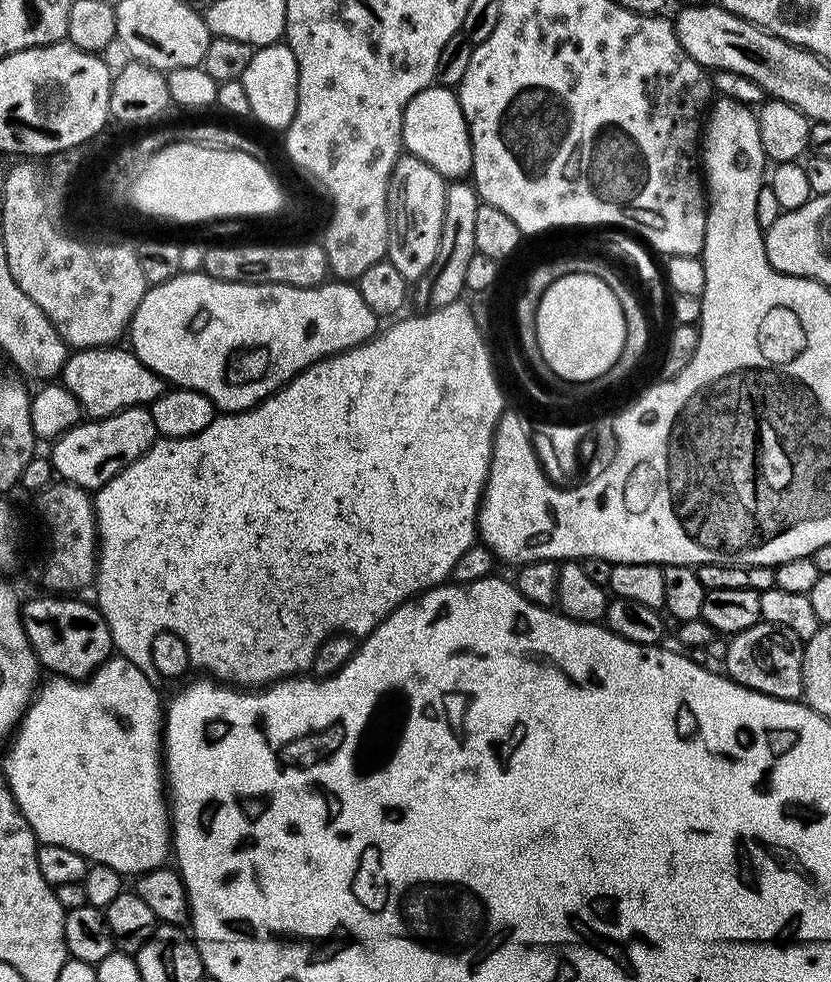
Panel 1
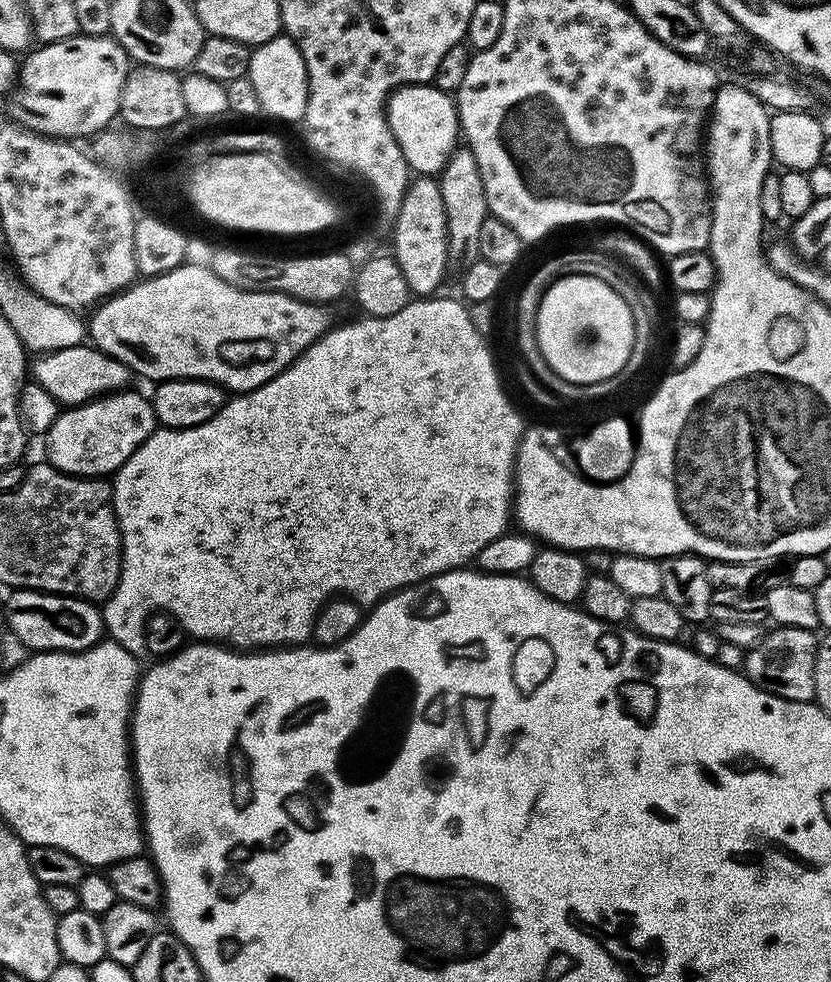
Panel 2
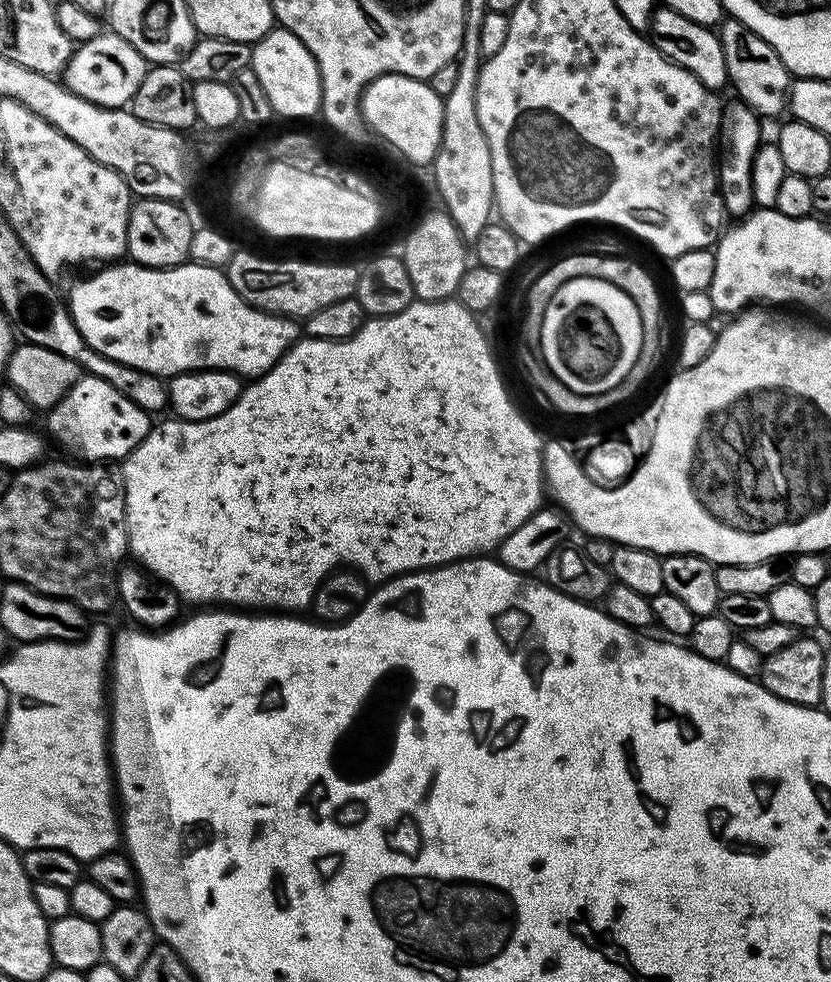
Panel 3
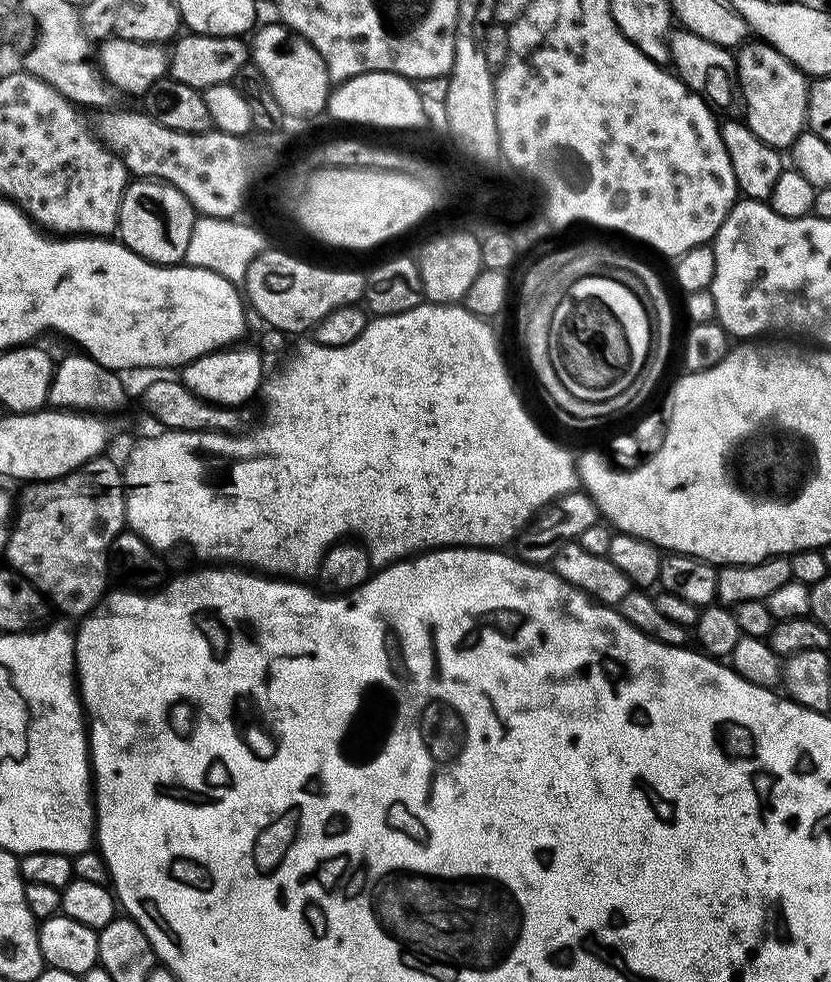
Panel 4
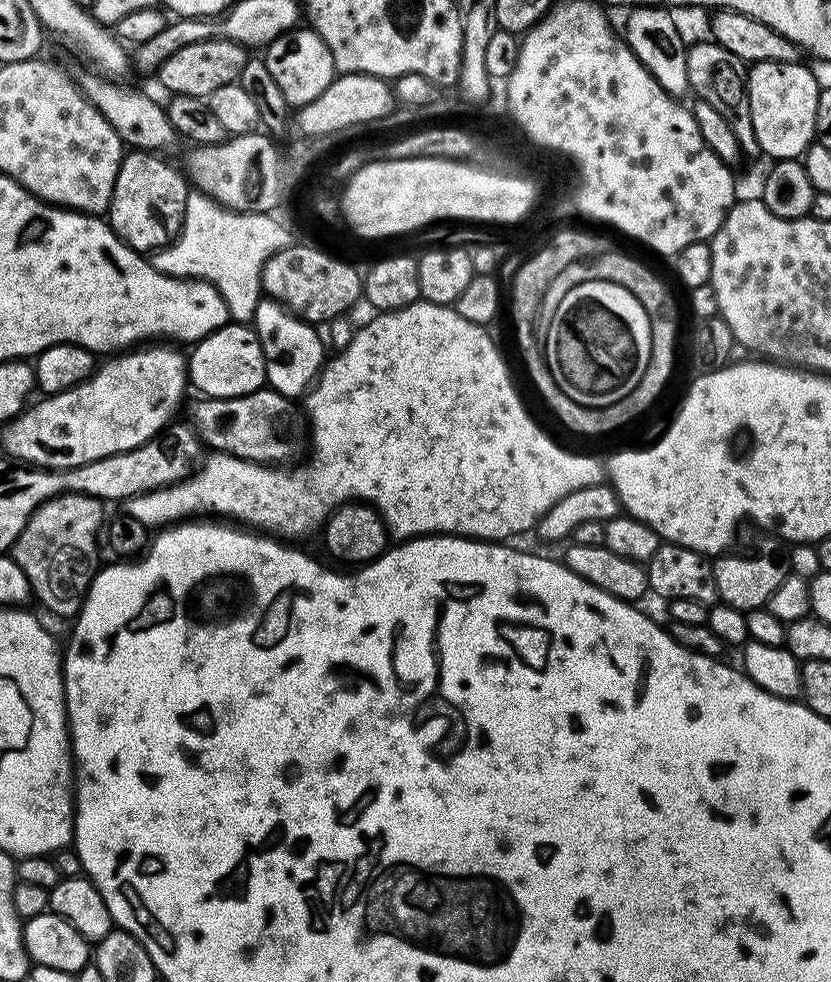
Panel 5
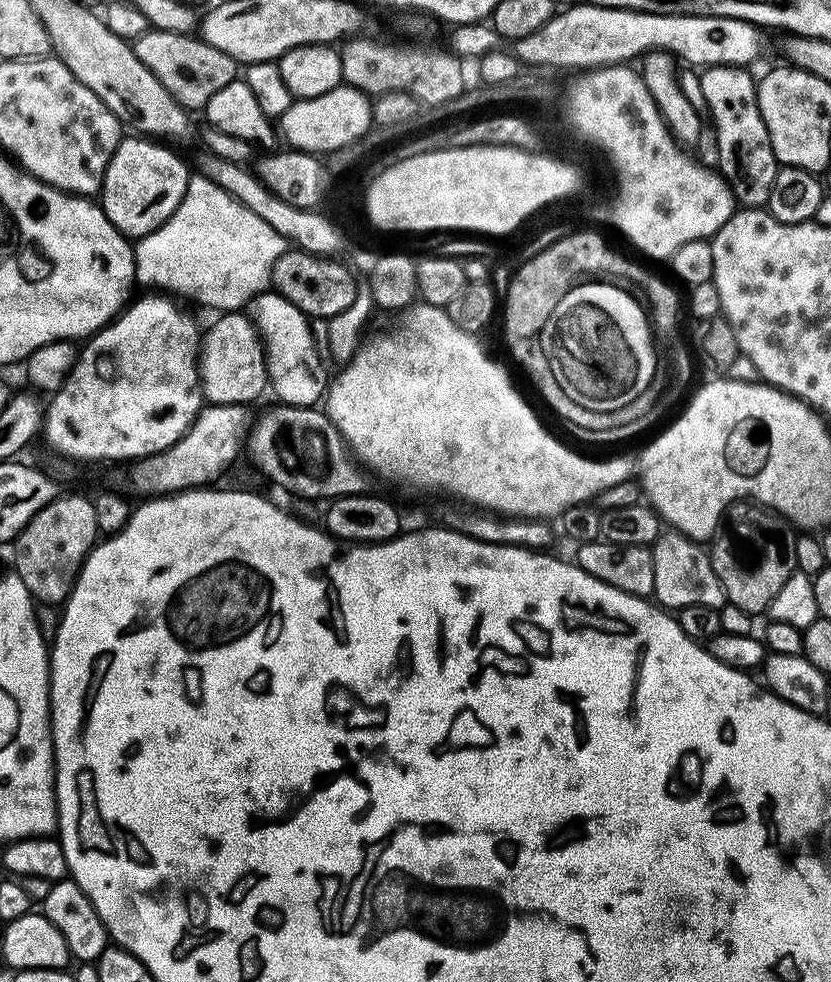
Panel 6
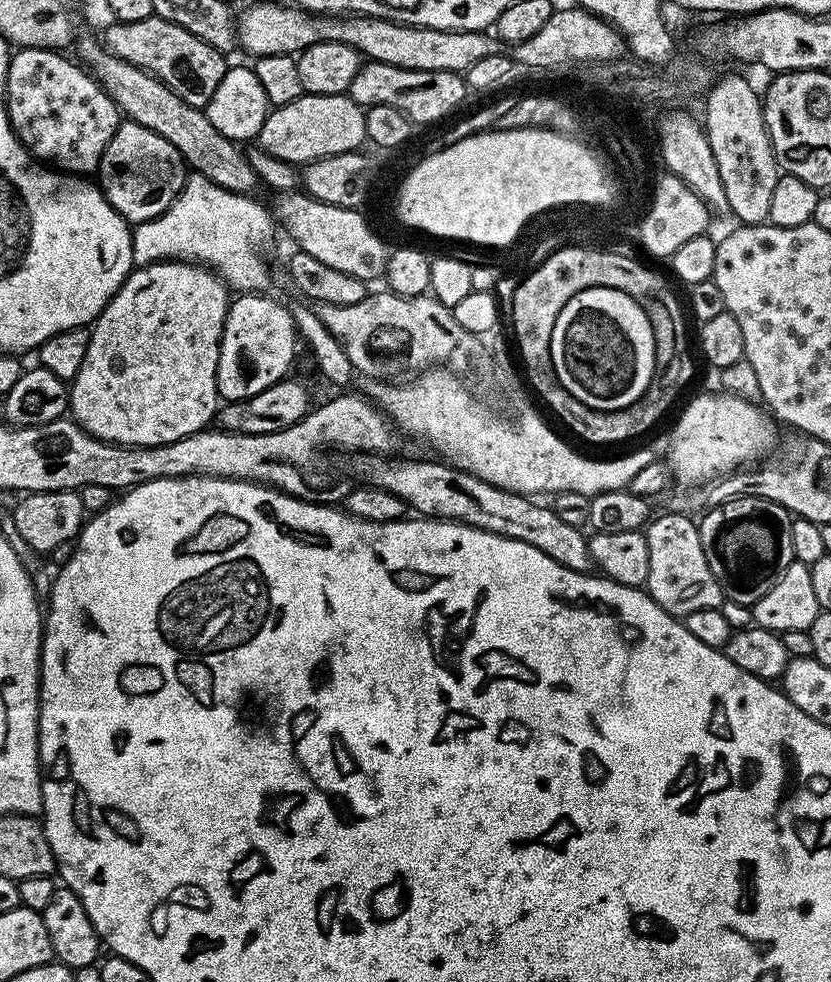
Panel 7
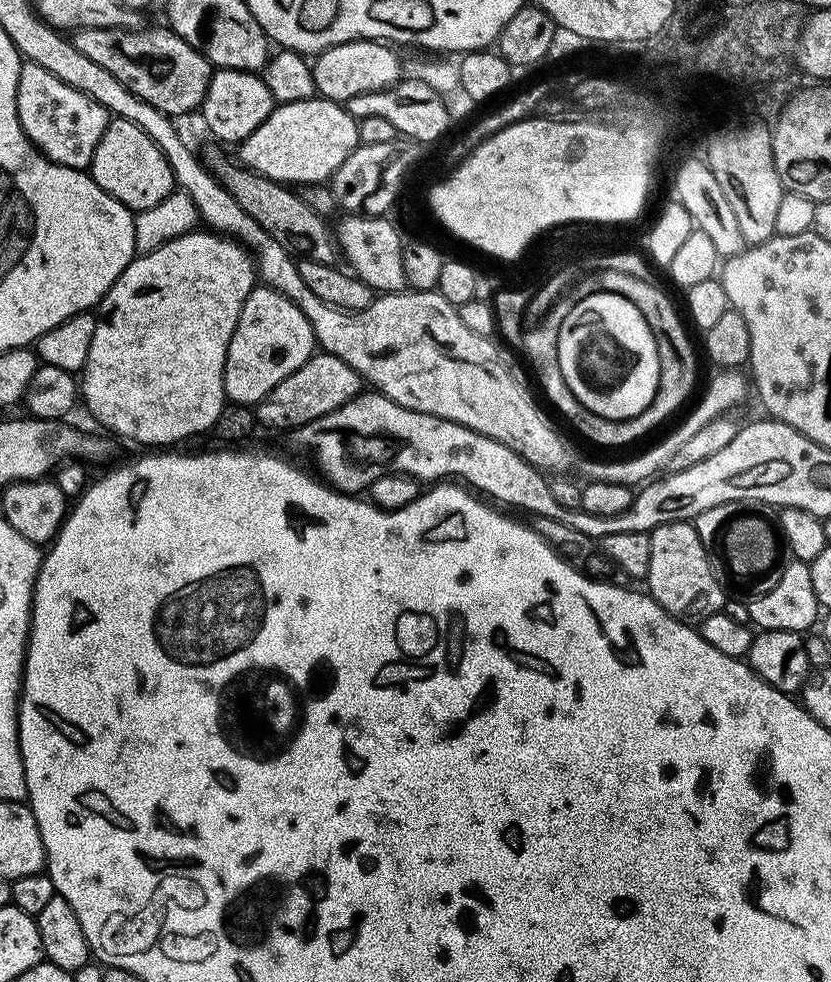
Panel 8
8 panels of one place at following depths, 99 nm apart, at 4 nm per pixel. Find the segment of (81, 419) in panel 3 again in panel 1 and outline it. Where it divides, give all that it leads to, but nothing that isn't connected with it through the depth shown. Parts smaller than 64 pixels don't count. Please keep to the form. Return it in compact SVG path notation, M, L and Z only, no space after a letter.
M144 406L123 408L101 420L88 418L66 430L66 434L59 436L51 445L52 470L63 483L95 490L110 482L110 478L130 466L130 462L144 456L157 439L154 418L151 411Z

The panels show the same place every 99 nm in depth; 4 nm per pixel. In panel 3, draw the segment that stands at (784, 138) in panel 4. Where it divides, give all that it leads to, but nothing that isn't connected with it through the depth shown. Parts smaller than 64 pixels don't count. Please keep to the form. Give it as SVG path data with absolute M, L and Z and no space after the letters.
M728 18L719 25L718 35L720 45L726 54L726 70L728 84L736 87L741 101L747 104L757 116L767 118L785 111L790 87L790 73L788 67L778 58L778 54L761 36L754 34L742 22Z

